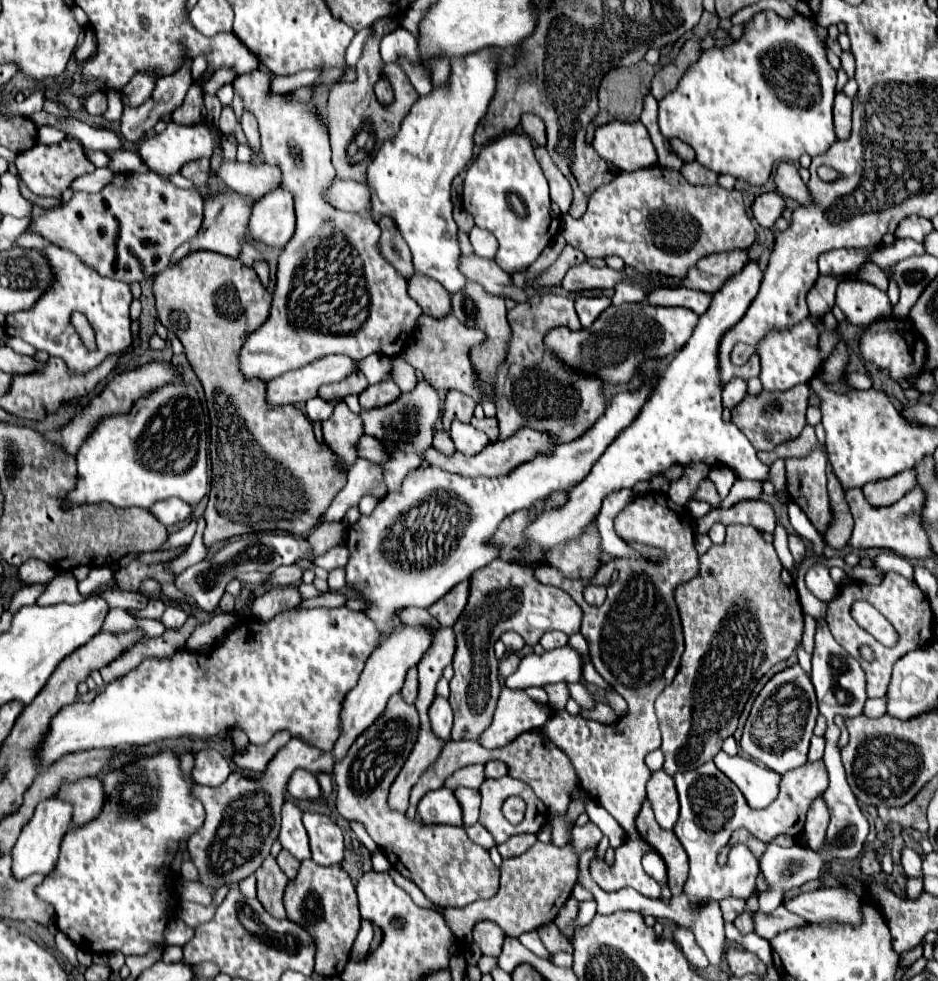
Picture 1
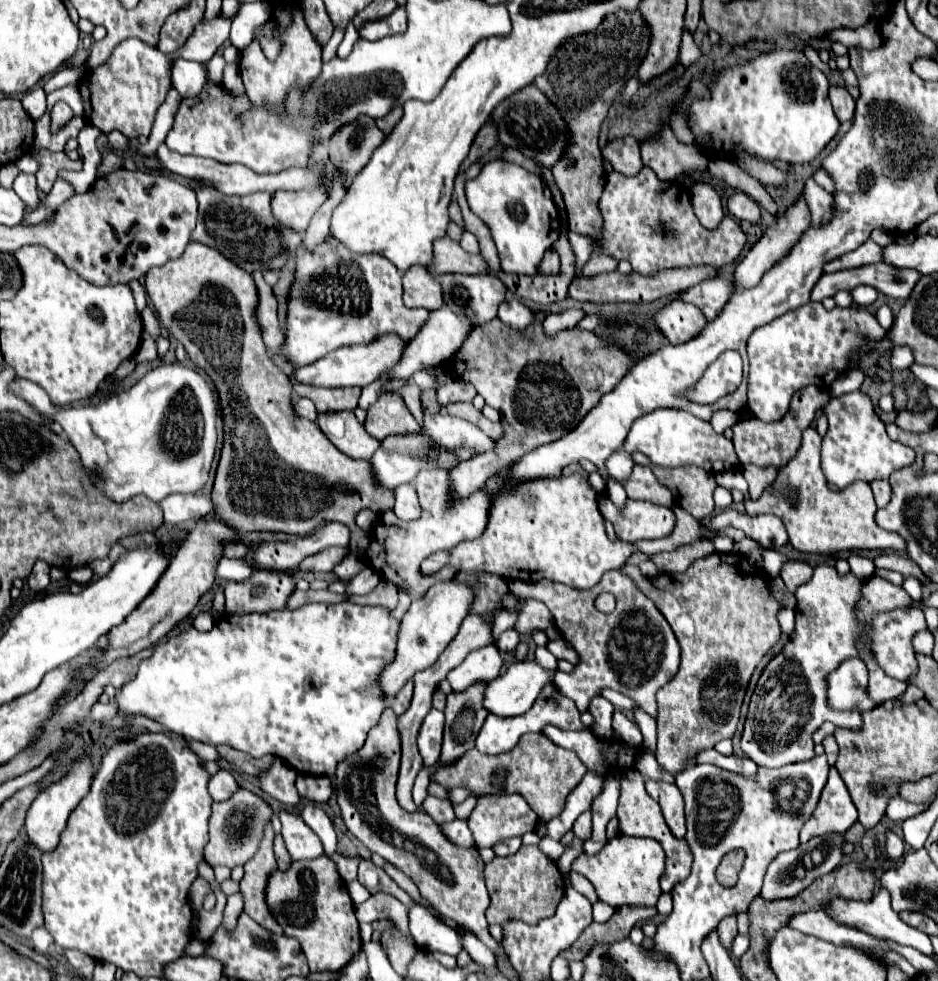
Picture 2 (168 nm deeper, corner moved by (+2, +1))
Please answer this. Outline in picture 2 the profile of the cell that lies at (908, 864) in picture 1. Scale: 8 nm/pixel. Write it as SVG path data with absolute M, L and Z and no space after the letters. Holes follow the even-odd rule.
M888 832L886 836L886 850L890 860L900 860L904 856L904 840L898 838L894 832Z

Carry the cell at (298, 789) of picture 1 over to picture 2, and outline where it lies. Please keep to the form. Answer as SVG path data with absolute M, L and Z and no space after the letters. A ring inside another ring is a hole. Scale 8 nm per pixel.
M296 776L298 794L310 802L326 802L332 794L332 780L328 776Z

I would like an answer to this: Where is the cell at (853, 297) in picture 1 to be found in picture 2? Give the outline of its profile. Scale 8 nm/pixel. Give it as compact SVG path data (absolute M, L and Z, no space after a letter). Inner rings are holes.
M858 286L858 288L852 288L850 296L852 296L852 302L856 306L864 306L866 308L878 298L878 292L872 286Z

